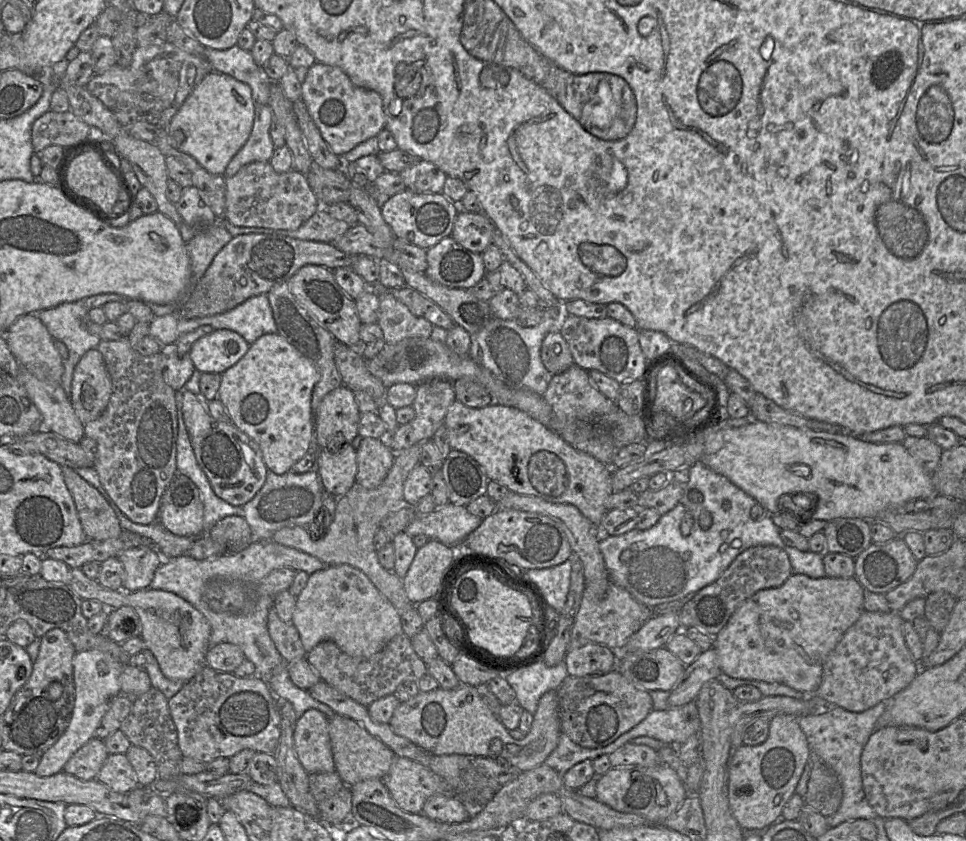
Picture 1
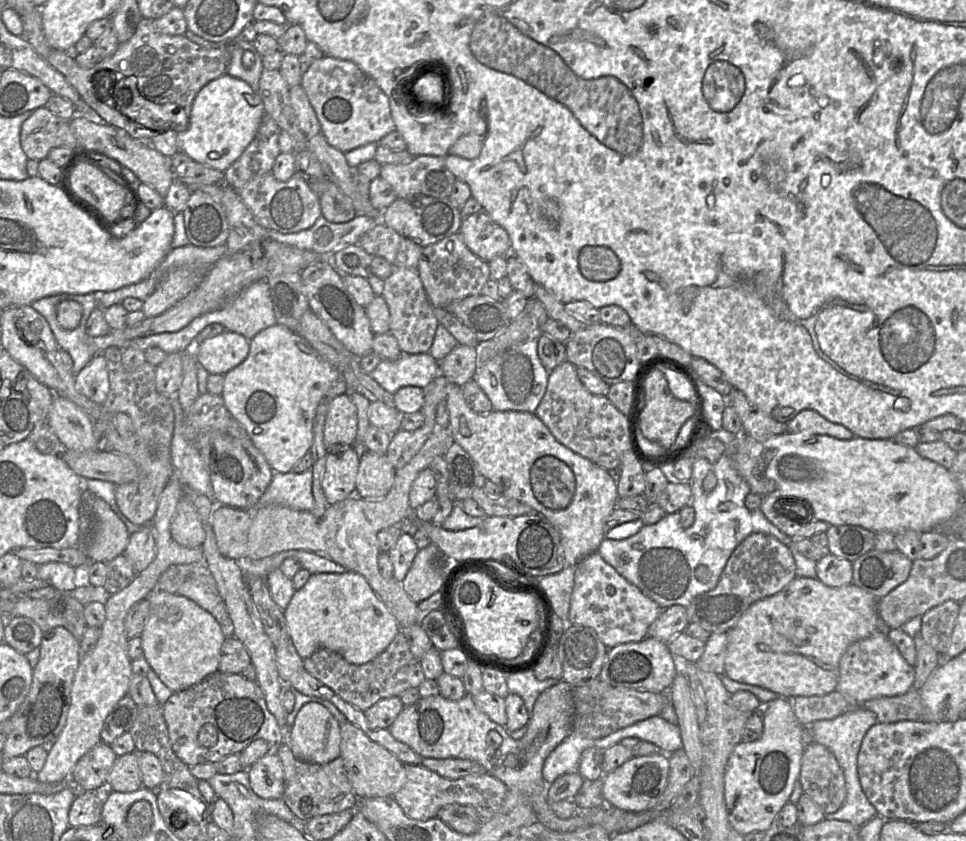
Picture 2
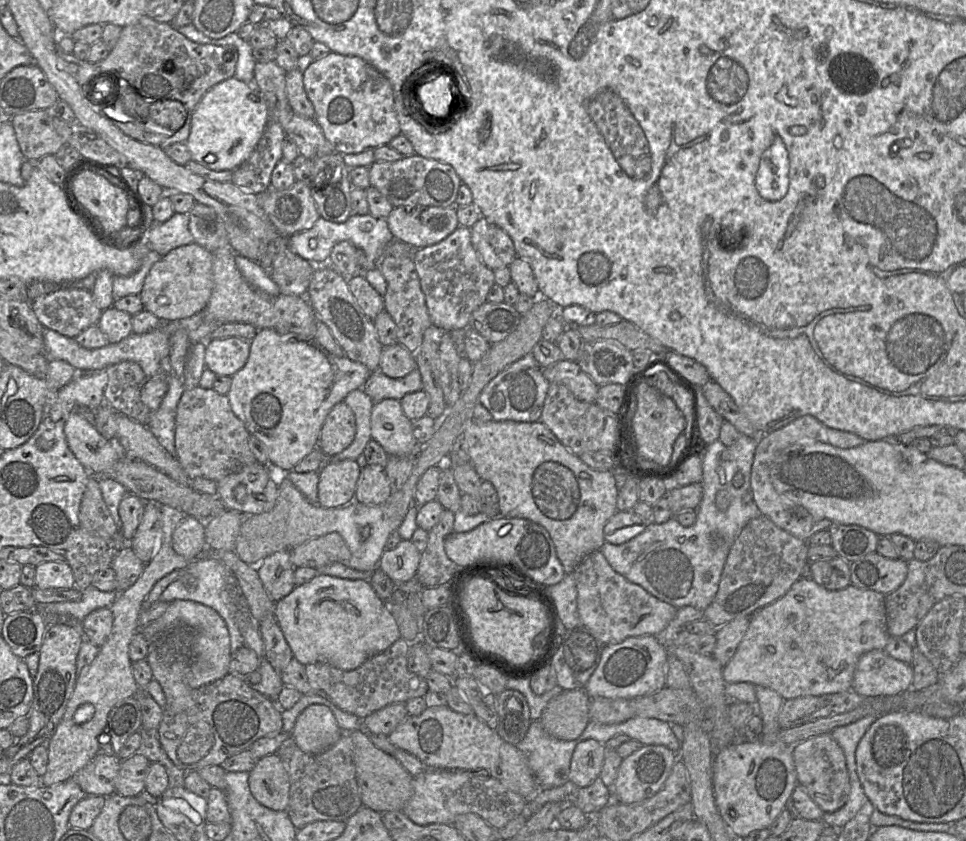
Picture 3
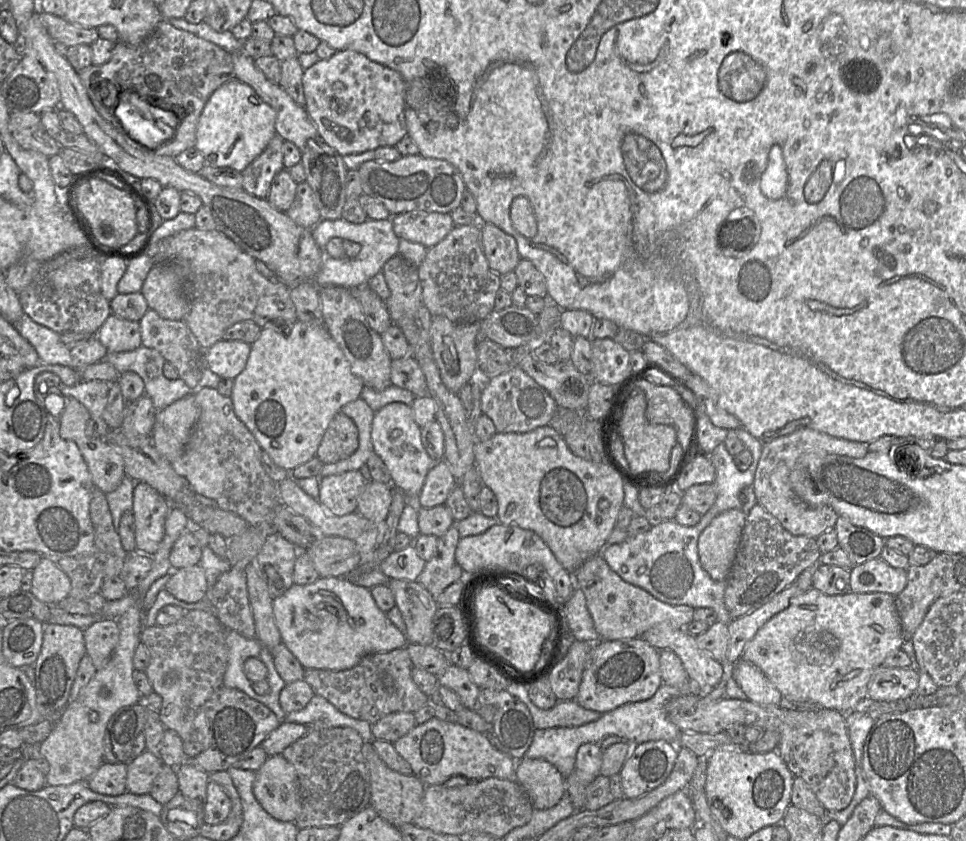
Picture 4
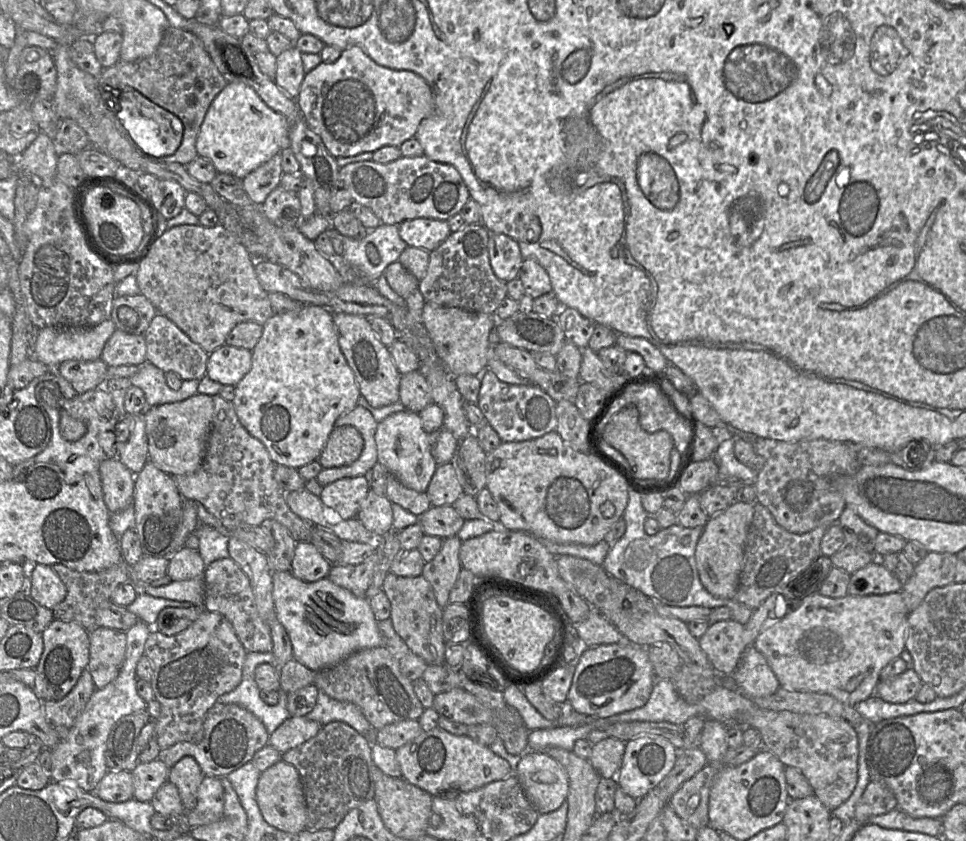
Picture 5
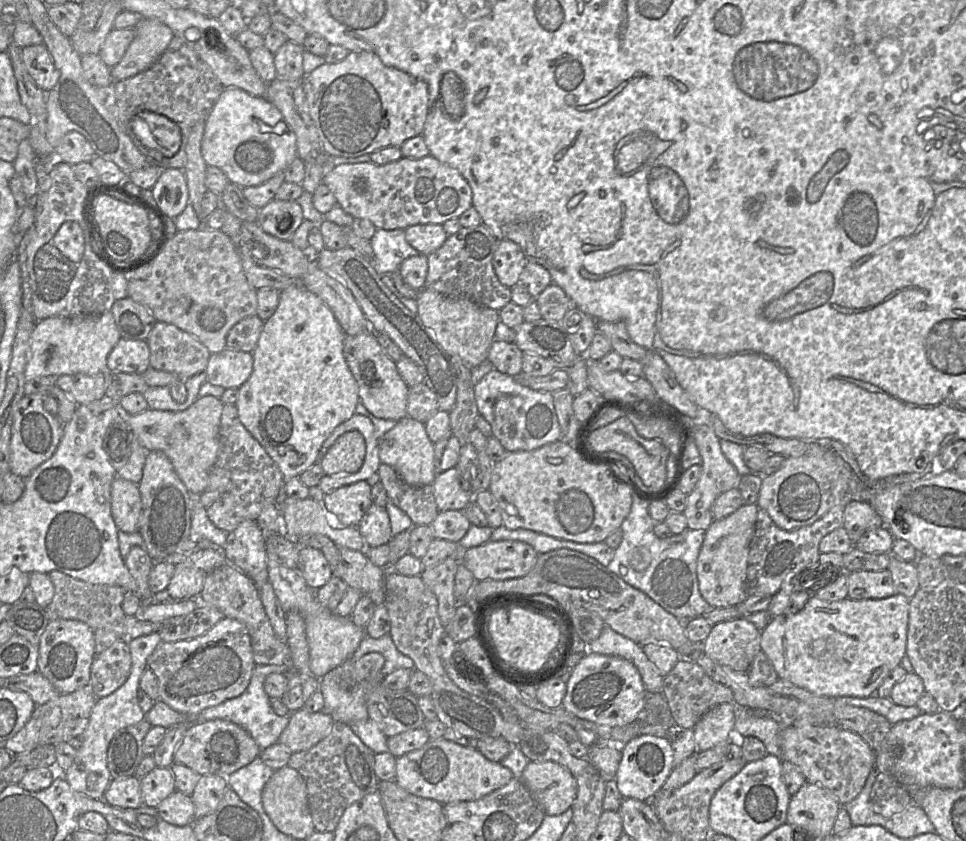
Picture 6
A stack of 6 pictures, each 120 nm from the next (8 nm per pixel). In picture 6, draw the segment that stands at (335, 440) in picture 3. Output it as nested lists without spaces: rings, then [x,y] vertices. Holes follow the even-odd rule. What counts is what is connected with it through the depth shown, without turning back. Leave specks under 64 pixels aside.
[[[353,430],[339,436],[318,462],[325,475],[353,474],[360,470],[365,456],[365,439]]]

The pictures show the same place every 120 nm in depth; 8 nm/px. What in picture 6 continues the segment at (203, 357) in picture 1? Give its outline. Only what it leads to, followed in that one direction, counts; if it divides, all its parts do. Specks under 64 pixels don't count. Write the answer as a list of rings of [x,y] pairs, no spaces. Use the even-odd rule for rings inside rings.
[[[226,347],[210,355],[206,374],[207,381],[225,389],[239,389],[253,372],[253,354]]]

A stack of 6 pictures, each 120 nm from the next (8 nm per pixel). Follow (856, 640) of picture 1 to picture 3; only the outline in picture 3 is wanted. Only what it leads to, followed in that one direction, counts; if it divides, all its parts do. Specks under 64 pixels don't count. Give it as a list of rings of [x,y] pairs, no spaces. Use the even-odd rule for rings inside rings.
[[[876,649],[859,658],[852,690],[864,698],[892,697],[909,691],[913,677],[912,665]]]

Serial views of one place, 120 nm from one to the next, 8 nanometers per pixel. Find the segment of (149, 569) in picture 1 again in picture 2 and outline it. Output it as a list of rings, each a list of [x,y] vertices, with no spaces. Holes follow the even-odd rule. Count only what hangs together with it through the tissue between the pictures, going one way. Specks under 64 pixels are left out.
[[[150,524],[142,526],[137,532],[130,535],[123,554],[131,562],[137,574],[153,562],[156,556],[156,542]]]

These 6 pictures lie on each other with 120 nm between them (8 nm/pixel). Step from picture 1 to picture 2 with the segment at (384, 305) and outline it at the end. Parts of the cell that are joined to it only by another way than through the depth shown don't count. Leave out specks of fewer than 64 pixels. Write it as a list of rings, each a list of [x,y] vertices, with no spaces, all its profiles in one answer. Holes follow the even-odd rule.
[[[392,267],[391,275],[384,280],[382,293],[390,312],[389,332],[396,338],[403,353],[429,353],[439,324],[436,319],[417,268]]]

